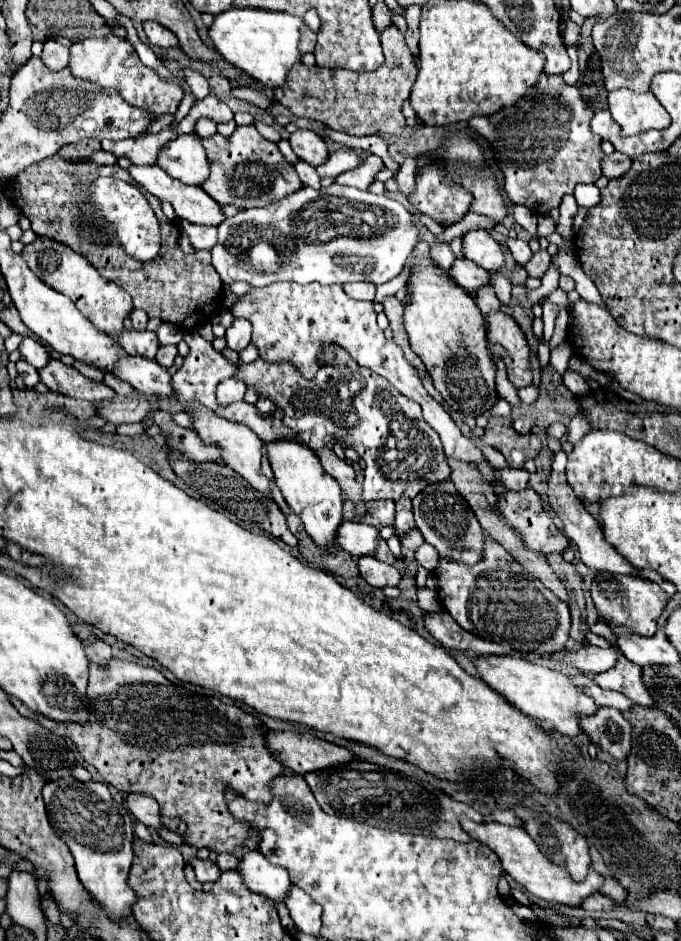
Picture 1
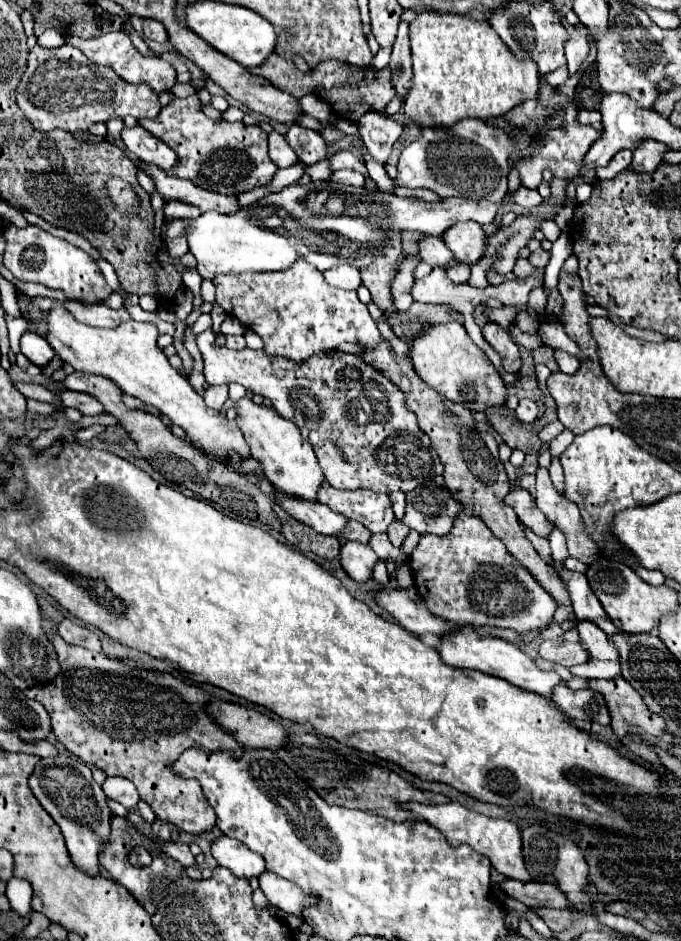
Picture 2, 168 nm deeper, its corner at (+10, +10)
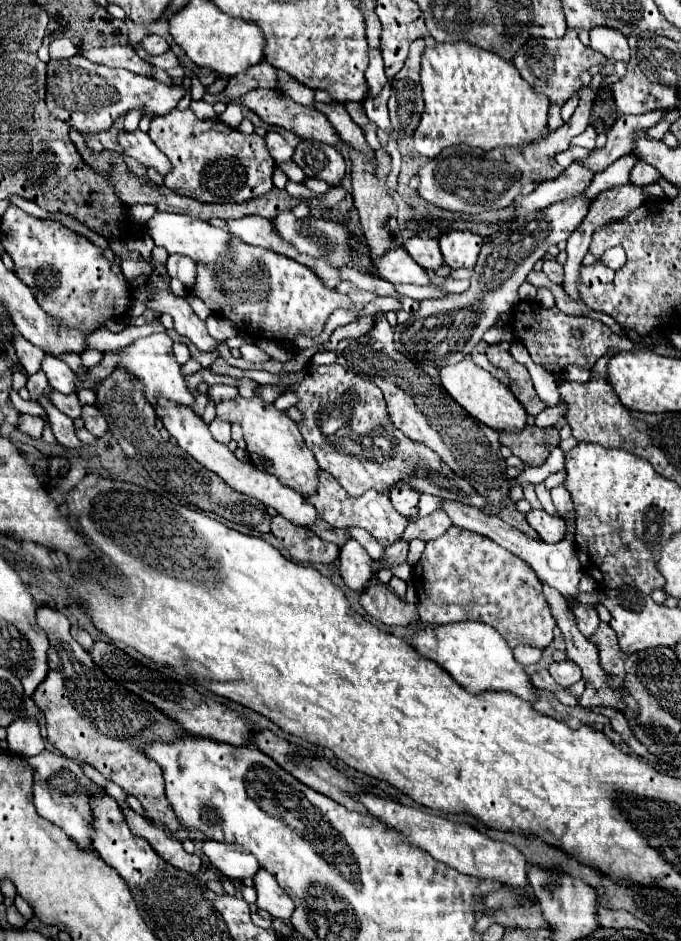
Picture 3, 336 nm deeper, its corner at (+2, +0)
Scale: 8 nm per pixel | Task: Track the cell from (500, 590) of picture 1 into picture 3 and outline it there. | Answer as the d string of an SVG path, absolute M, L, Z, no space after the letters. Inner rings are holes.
M450 526L440 538L430 540L412 578L418 592L418 616L426 624L478 620L492 626L510 648L528 644L546 648L552 642L556 620L542 594L536 572L502 546L476 532Z

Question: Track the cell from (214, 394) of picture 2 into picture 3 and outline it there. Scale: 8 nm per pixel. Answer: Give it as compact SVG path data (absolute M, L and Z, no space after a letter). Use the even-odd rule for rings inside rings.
M218 418L208 426L214 440L220 444L228 444L230 442L230 422L220 422Z

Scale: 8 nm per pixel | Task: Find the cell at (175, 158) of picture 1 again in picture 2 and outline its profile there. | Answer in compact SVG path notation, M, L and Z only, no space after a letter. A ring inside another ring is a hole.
M142 126L124 128L122 140L124 140L128 152L132 152L136 158L140 158L148 164L156 164L158 168L164 168L164 170L170 170L178 164L178 154L168 144L164 144L156 136L148 134L148 130L144 130Z

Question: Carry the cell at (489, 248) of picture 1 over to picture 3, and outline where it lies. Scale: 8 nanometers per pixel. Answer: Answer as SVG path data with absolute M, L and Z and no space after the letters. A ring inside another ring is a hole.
M450 230L438 238L444 264L450 268L474 268L482 248L482 238L474 232Z

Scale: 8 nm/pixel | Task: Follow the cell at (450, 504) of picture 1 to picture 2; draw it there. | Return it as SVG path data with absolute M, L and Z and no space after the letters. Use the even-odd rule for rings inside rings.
M424 484L406 494L406 514L402 522L420 534L444 536L452 530L462 504L446 486Z

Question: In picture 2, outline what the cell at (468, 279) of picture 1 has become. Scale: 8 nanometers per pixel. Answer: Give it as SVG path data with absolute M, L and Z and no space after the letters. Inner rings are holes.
M426 236L420 240L420 256L432 268L446 268L454 260L454 254L448 252L448 246L438 236Z

